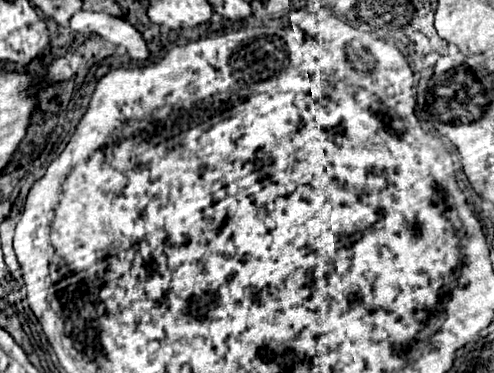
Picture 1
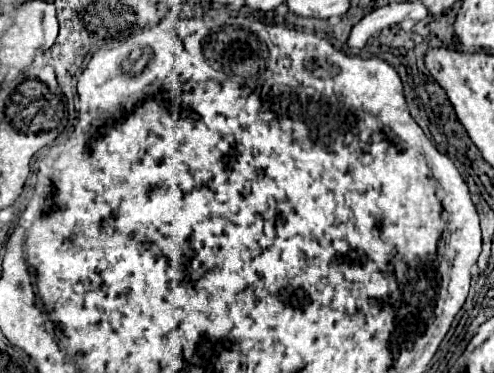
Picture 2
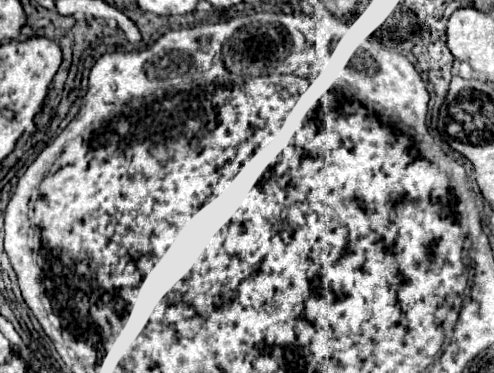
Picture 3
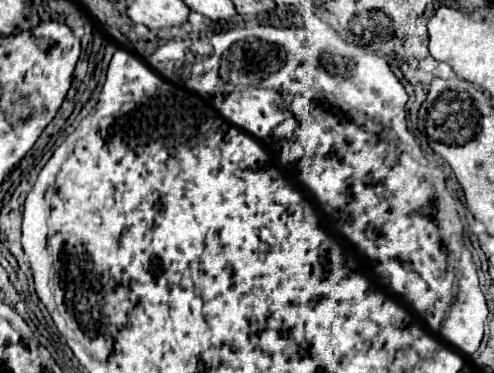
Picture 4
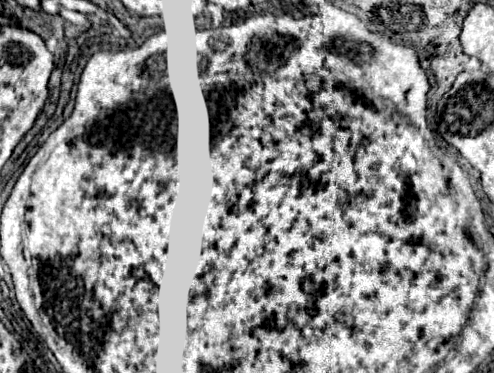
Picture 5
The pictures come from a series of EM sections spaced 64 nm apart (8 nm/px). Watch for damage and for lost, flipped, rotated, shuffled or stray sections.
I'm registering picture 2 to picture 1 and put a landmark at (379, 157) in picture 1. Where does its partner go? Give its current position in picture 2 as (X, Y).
(113, 166)

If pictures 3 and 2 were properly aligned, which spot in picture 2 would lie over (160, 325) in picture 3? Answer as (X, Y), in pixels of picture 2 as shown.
(340, 320)

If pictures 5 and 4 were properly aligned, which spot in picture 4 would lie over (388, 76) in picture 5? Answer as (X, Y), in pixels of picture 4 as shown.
(364, 86)

